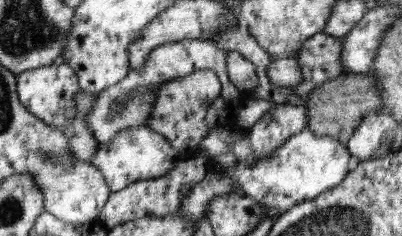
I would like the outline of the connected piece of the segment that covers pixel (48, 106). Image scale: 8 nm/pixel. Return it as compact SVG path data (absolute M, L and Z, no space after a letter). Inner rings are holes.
M64 61L41 67L36 70L24 71L18 75L19 99L27 107L44 120L47 124L55 125L62 129L76 113L76 93L79 91L79 75L74 68Z

